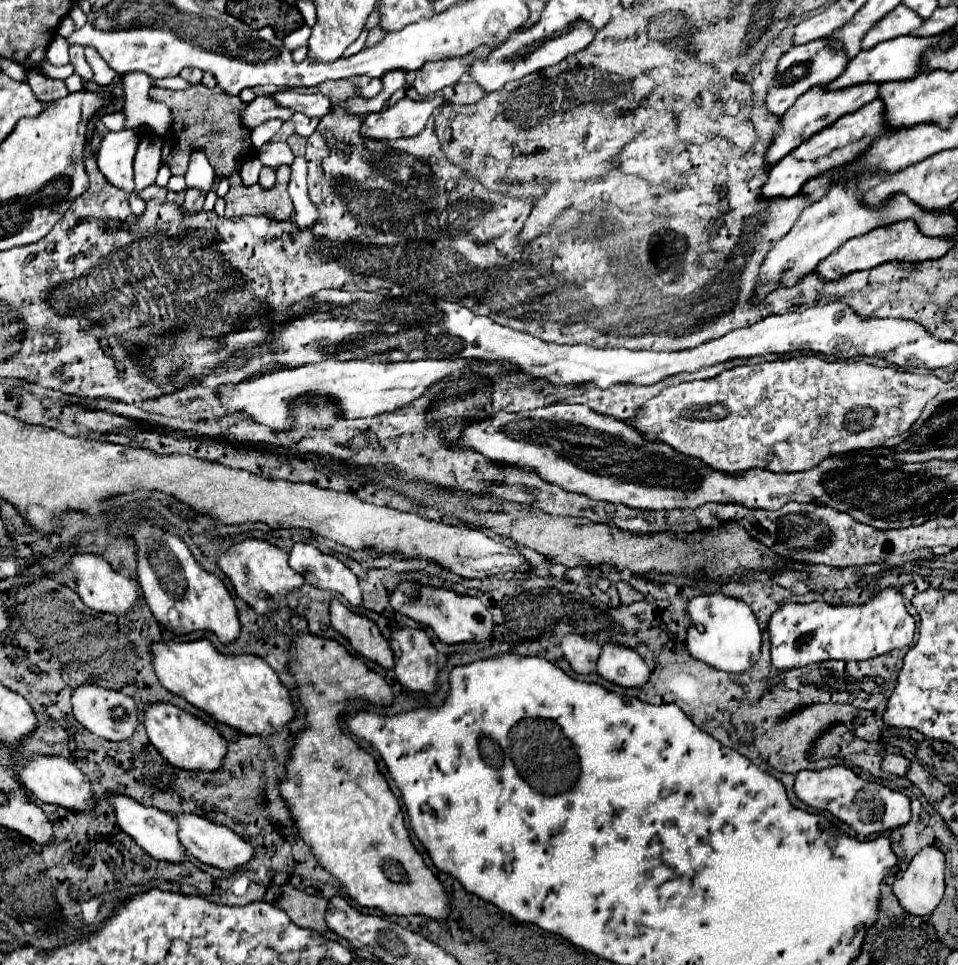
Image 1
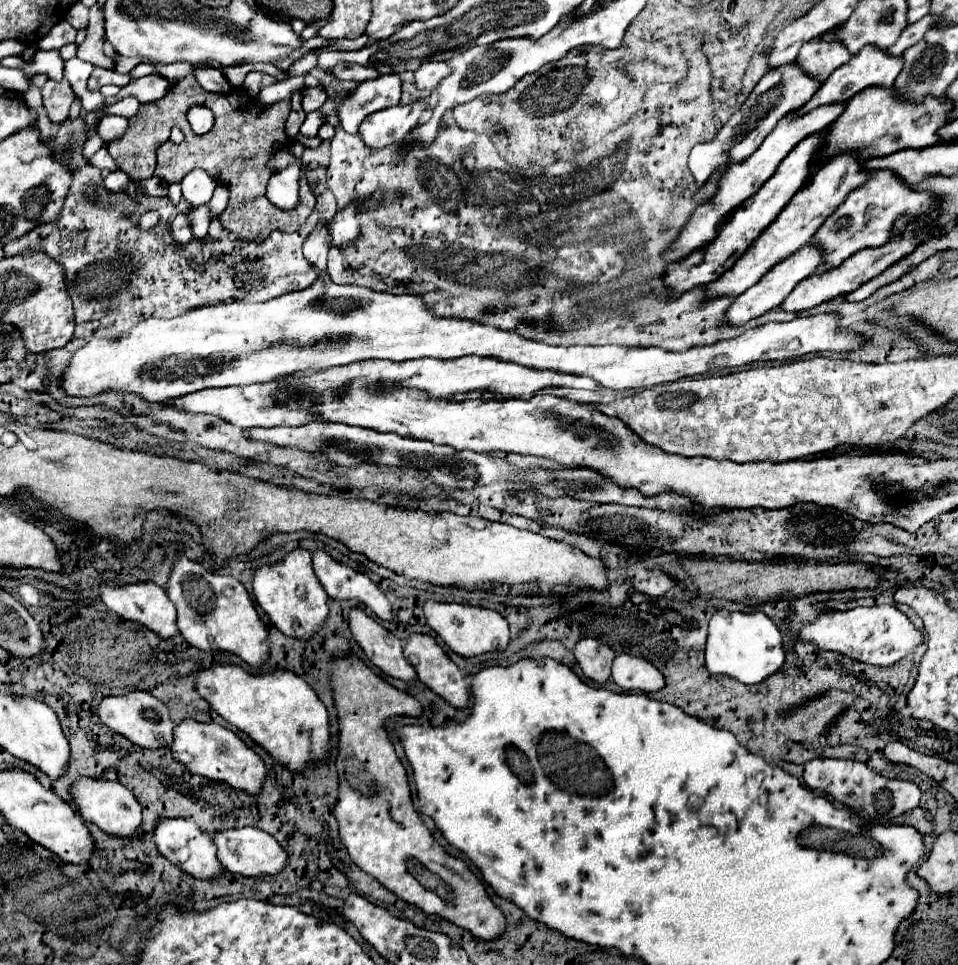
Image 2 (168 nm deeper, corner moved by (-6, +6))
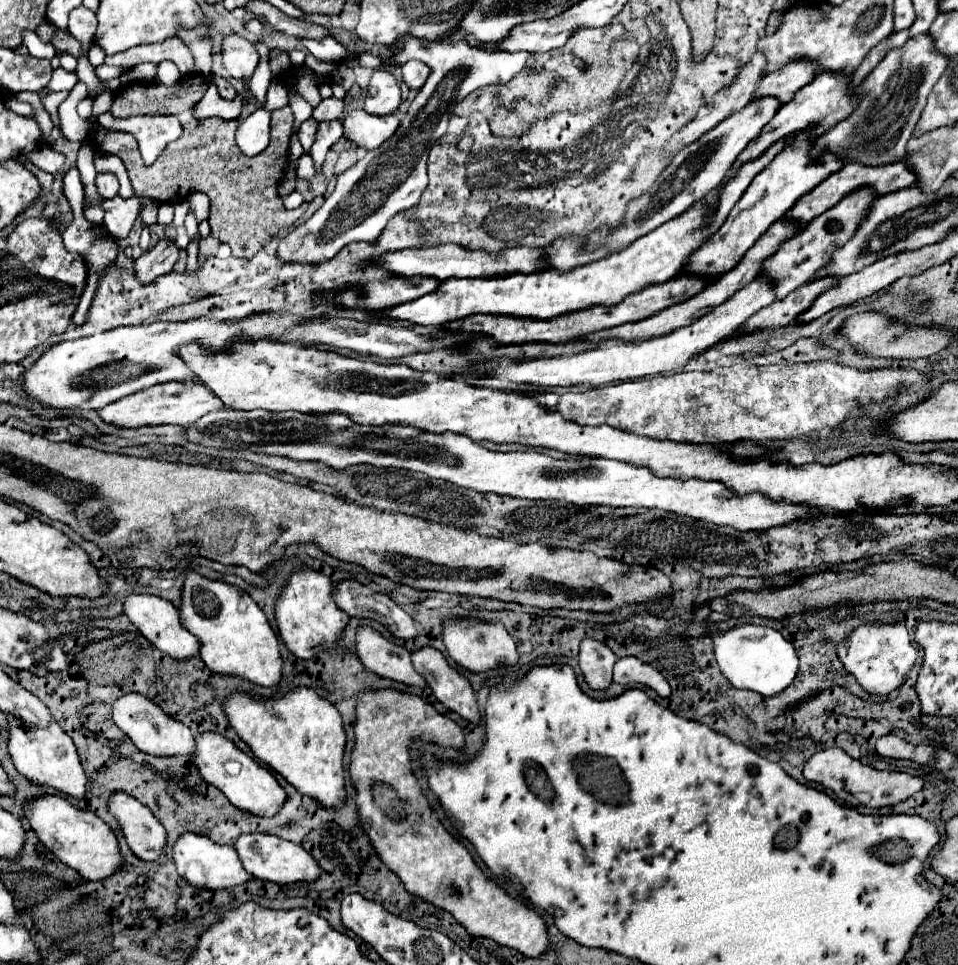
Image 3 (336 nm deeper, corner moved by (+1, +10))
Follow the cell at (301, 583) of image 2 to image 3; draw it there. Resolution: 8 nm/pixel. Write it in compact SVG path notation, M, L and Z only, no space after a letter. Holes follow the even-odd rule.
M299 565L291 571L275 599L275 621L279 635L287 649L299 659L311 659L315 653L331 649L339 639L341 629L349 621L349 615L331 601L331 587L333 583L327 575Z

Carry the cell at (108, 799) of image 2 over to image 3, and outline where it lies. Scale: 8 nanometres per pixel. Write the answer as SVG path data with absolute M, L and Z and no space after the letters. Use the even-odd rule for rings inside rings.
M115 791L107 801L107 811L117 819L129 849L137 857L145 861L159 859L167 833L143 803L123 791Z

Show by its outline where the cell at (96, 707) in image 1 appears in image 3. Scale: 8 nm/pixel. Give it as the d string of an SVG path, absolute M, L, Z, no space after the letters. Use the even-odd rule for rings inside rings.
M127 693L113 701L111 715L115 725L143 751L149 755L191 755L193 753L193 733L181 721L169 717L157 703L141 693Z

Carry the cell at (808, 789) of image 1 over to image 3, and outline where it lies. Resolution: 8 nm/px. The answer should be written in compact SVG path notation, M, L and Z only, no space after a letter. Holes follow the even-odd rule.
M823 749L815 753L803 769L803 775L807 781L815 781L823 785L825 789L831 789L839 799L847 801L853 807L865 805L865 807L889 807L895 803L901 803L909 799L913 793L917 793L923 787L923 781L919 777L911 777L907 773L891 773L891 771L877 771L869 765L863 765L861 761L849 757L843 749Z

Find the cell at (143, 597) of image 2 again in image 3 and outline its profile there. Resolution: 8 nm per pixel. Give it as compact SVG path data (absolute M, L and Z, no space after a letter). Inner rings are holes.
M129 595L123 601L123 613L141 631L141 635L147 637L163 653L167 653L175 659L185 659L185 657L197 655L197 639L193 635L189 635L187 629L181 627L179 617L177 617L177 609L171 601L161 599L157 595Z

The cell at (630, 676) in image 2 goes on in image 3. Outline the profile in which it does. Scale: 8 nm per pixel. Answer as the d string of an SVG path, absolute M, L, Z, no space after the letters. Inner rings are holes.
M621 657L613 669L613 683L621 685L645 685L653 689L659 697L669 697L671 687L665 677L651 665L639 661L637 657Z

